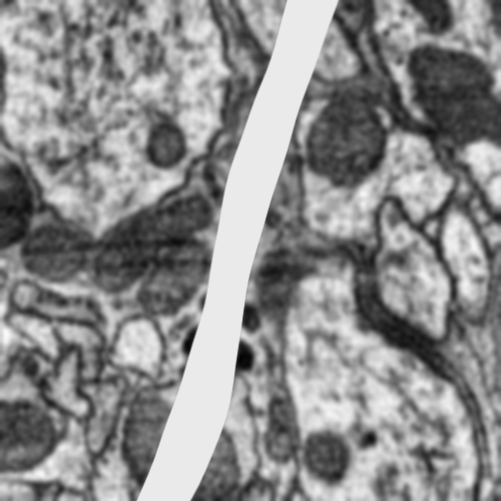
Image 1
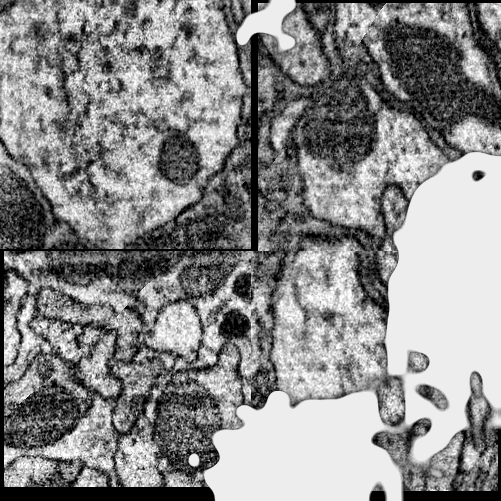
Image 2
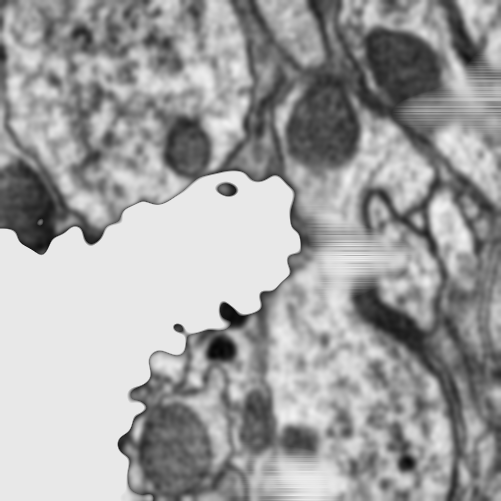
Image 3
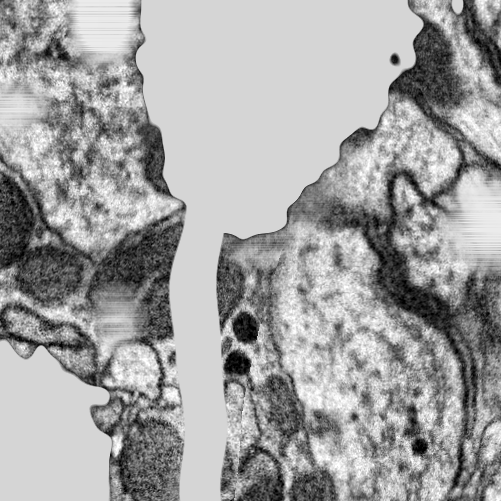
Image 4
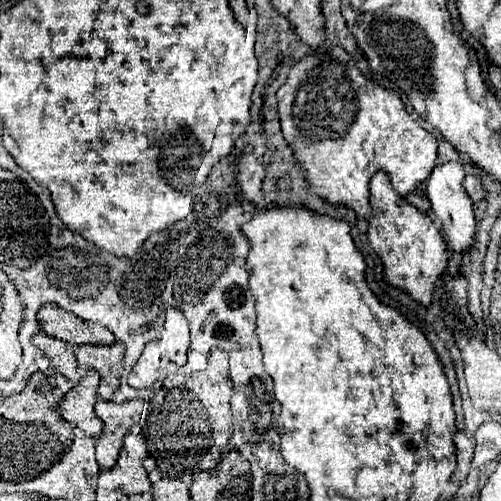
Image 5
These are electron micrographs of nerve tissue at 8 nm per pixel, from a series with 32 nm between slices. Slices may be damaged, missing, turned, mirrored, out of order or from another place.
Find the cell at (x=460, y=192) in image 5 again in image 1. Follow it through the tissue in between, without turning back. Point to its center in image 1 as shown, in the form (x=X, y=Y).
(x=461, y=247)

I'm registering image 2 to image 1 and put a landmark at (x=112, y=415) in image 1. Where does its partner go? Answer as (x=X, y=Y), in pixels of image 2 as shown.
(x=143, y=396)

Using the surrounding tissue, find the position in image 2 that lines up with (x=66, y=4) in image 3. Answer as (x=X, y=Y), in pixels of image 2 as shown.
(x=57, y=12)

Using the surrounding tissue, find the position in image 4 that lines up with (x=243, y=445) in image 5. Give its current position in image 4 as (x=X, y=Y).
(x=271, y=445)

